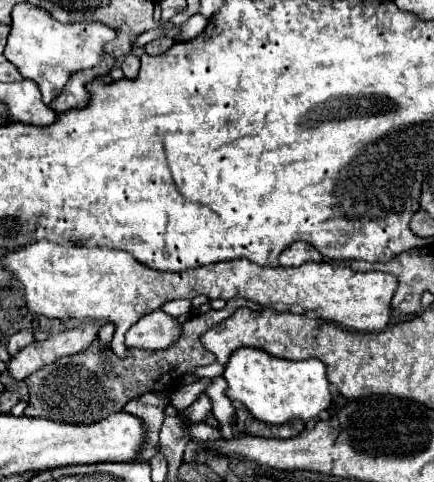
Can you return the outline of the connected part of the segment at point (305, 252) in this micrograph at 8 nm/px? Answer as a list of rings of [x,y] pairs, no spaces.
[[[294,242],[294,244],[290,244],[288,248],[282,250],[282,254],[278,258],[278,262],[282,266],[300,266],[300,264],[304,264],[308,260],[320,262],[322,256],[320,256],[320,252],[312,244],[306,244],[306,242]]]

